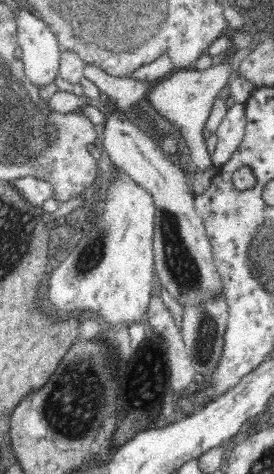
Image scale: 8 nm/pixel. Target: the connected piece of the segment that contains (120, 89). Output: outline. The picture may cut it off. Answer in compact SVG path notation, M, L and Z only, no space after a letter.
M86 64L84 76L99 88L100 93L108 96L111 110L121 111L123 114L129 114L131 108L139 105L154 86L167 80L166 77L155 81L139 80L132 76L110 77L101 69L90 64Z

